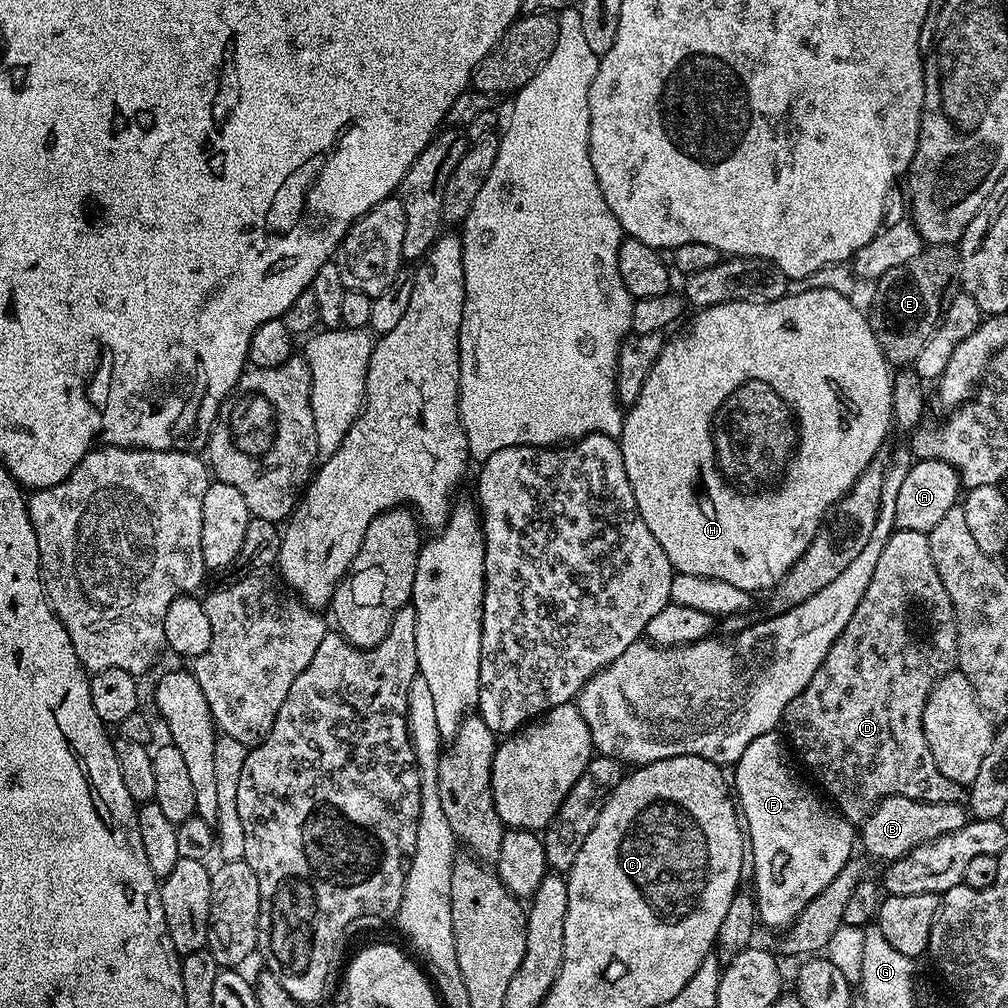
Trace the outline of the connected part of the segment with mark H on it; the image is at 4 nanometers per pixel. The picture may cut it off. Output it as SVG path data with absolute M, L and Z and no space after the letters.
M808 288L805 292L795 292L793 291L769 304L757 300L731 300L730 302L722 302L718 306L699 309L695 313L696 317L677 336L671 337L669 335L665 339L664 348L658 354L635 404L625 411L624 425L618 437L622 458L626 466L626 478L630 478L630 490L634 490L634 502L638 502L638 514L642 514L642 522L646 522L646 526L650 526L650 534L654 534L654 538L658 538L658 546L662 546L662 550L666 550L666 558L670 558L673 569L676 572L685 572L686 574L698 574L702 578L714 578L722 582L730 582L730 586L738 586L738 590L746 590L750 594L764 591L767 593L775 588L790 568L802 558L803 552L810 546L811 540L822 528L820 519L824 515L827 517L835 509L839 501L843 500L844 496L855 485L855 480L863 474L868 464L877 459L878 452L876 451L883 446L884 439L888 436L888 427L891 429L894 424L892 418L892 381L894 376L890 371L888 359L884 357L878 346L878 338L874 338L874 330L868 324L867 315L863 311L859 312L836 288Z

